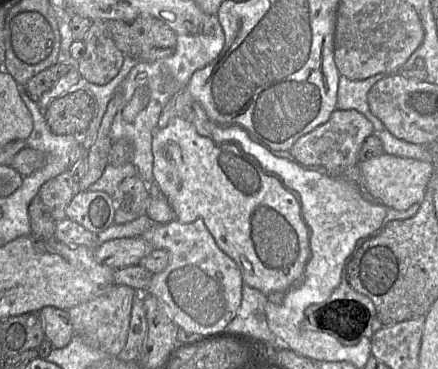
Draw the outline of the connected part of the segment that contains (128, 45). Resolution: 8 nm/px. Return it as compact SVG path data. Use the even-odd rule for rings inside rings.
M139 17L132 21L108 21L111 38L124 56L152 63L175 52L177 34L162 21Z

